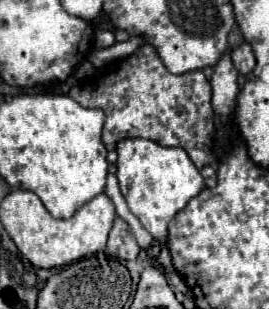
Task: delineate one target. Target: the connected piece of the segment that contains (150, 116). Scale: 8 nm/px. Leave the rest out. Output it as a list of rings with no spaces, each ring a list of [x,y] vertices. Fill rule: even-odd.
[[[143,44],[121,64],[123,66],[119,66],[115,72],[69,90],[69,96],[81,106],[101,108],[105,112],[107,120],[102,132],[105,147],[113,150],[123,138],[141,137],[159,142],[161,146],[183,148],[197,168],[207,164],[215,166],[215,156],[211,152],[211,136],[215,128],[209,128],[209,114],[213,116],[211,86],[205,74],[201,70],[181,76],[167,72],[151,44]],[[183,100],[189,100],[191,108],[195,108],[193,120],[189,120],[191,108],[181,106]]]

